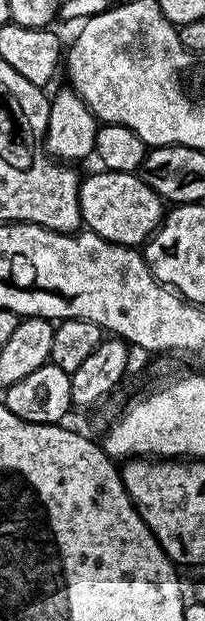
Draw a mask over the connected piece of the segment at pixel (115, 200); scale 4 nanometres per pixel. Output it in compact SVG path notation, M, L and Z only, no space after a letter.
M98 169L95 175L81 180L78 188L82 222L94 234L122 247L141 248L157 231L164 218L164 200L133 171Z

